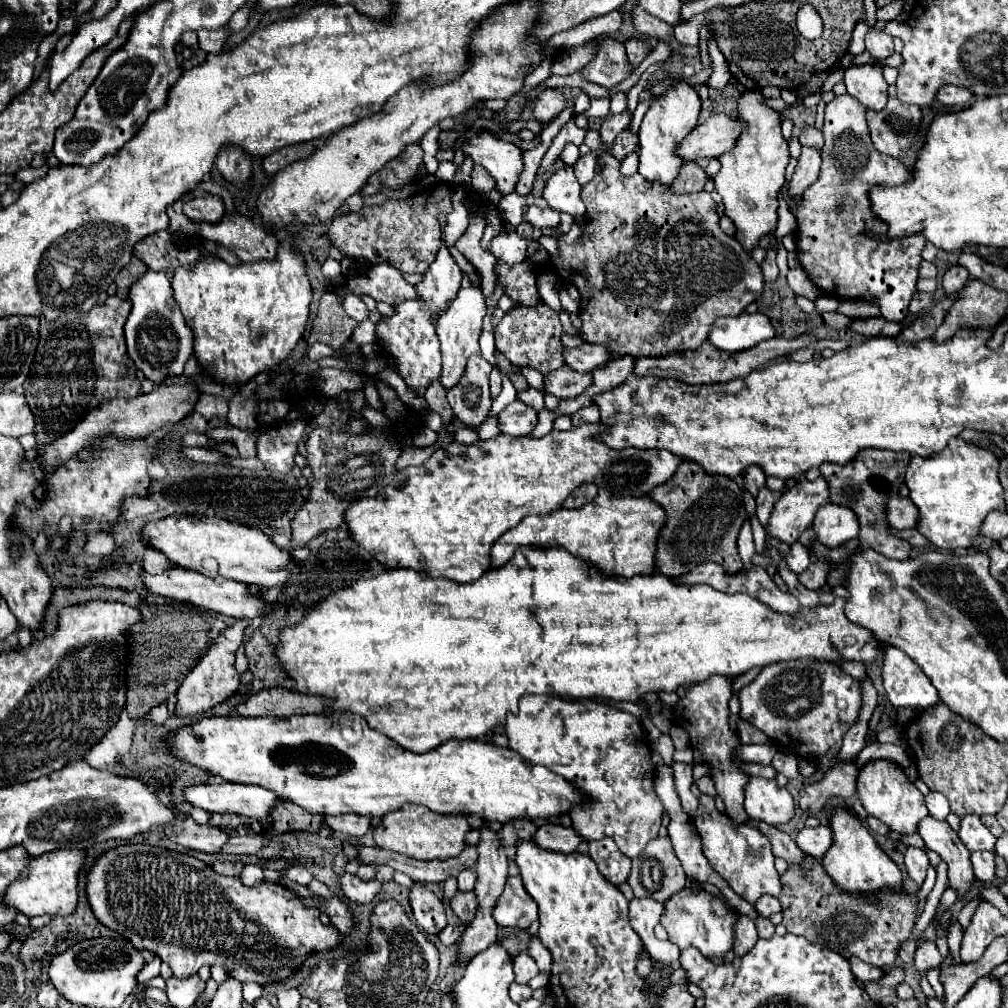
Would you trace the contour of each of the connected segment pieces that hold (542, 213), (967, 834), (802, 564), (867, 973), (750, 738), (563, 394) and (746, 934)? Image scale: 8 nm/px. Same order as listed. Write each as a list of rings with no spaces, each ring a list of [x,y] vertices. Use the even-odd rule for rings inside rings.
[[[530,206],[528,212],[524,214],[524,220],[530,222],[534,228],[556,228],[558,226],[558,220],[560,220],[560,214],[546,208],[538,208],[538,206]]]
[[[964,816],[960,822],[958,836],[970,852],[994,850],[994,844],[996,844],[996,836],[980,822],[978,816]]]
[[[794,542],[794,544],[792,544],[790,554],[788,554],[784,560],[786,560],[786,566],[790,568],[790,572],[794,572],[794,574],[802,574],[802,572],[810,566],[808,550],[806,550],[800,542]]]
[[[848,958],[850,962],[850,968],[854,972],[854,976],[862,982],[870,982],[870,980],[880,980],[884,976],[882,968],[878,966],[872,966],[872,964],[864,964],[862,960],[856,960],[856,958]]]
[[[740,720],[738,722],[738,734],[740,734],[740,740],[742,744],[770,744],[768,736],[764,736],[758,728],[752,728],[752,724]]]
[[[560,366],[556,372],[544,376],[544,392],[560,400],[580,396],[592,384],[592,374],[580,374],[568,366]]]
[[[738,914],[738,920],[734,924],[734,954],[736,956],[744,956],[758,940],[758,932],[756,926],[752,922],[750,916]]]

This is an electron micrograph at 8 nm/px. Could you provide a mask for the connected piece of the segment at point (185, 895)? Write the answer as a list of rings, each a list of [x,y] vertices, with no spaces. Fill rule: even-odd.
[[[120,844],[106,850],[86,874],[86,896],[100,924],[132,940],[134,948],[158,954],[178,978],[196,974],[204,964],[222,964],[236,980],[252,980],[264,986],[288,978],[302,966],[308,952],[332,948],[340,942],[340,932],[334,926],[324,926],[320,914],[300,904],[300,898],[288,888],[270,882],[246,888],[240,878],[220,876],[188,854],[150,844]]]

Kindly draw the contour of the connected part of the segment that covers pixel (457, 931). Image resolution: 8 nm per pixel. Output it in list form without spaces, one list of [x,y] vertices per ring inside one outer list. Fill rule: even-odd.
[[[466,922],[466,924],[458,924],[458,926],[446,926],[446,928],[438,934],[440,942],[442,942],[444,946],[452,946],[452,944],[456,944],[456,942],[460,940],[462,932],[466,930],[466,926],[468,926],[468,922]]]

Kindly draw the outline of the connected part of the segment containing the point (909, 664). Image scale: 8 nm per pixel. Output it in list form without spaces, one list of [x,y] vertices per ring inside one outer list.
[[[894,646],[884,648],[882,680],[884,680],[886,696],[894,708],[932,708],[938,704],[938,692],[930,684],[928,676],[920,670],[920,666],[912,658],[908,658],[908,654],[904,654]]]

